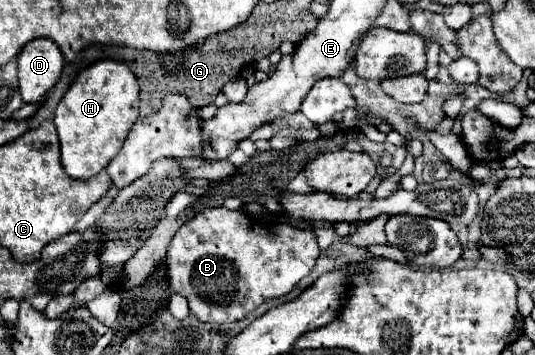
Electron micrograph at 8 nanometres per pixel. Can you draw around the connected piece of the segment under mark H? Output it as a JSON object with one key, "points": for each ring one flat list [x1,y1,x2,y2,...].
{"points":[[102,59,86,67,60,99,54,125,60,137,62,167,72,179,98,175,122,149,130,127,138,119,138,79,128,65]]}

